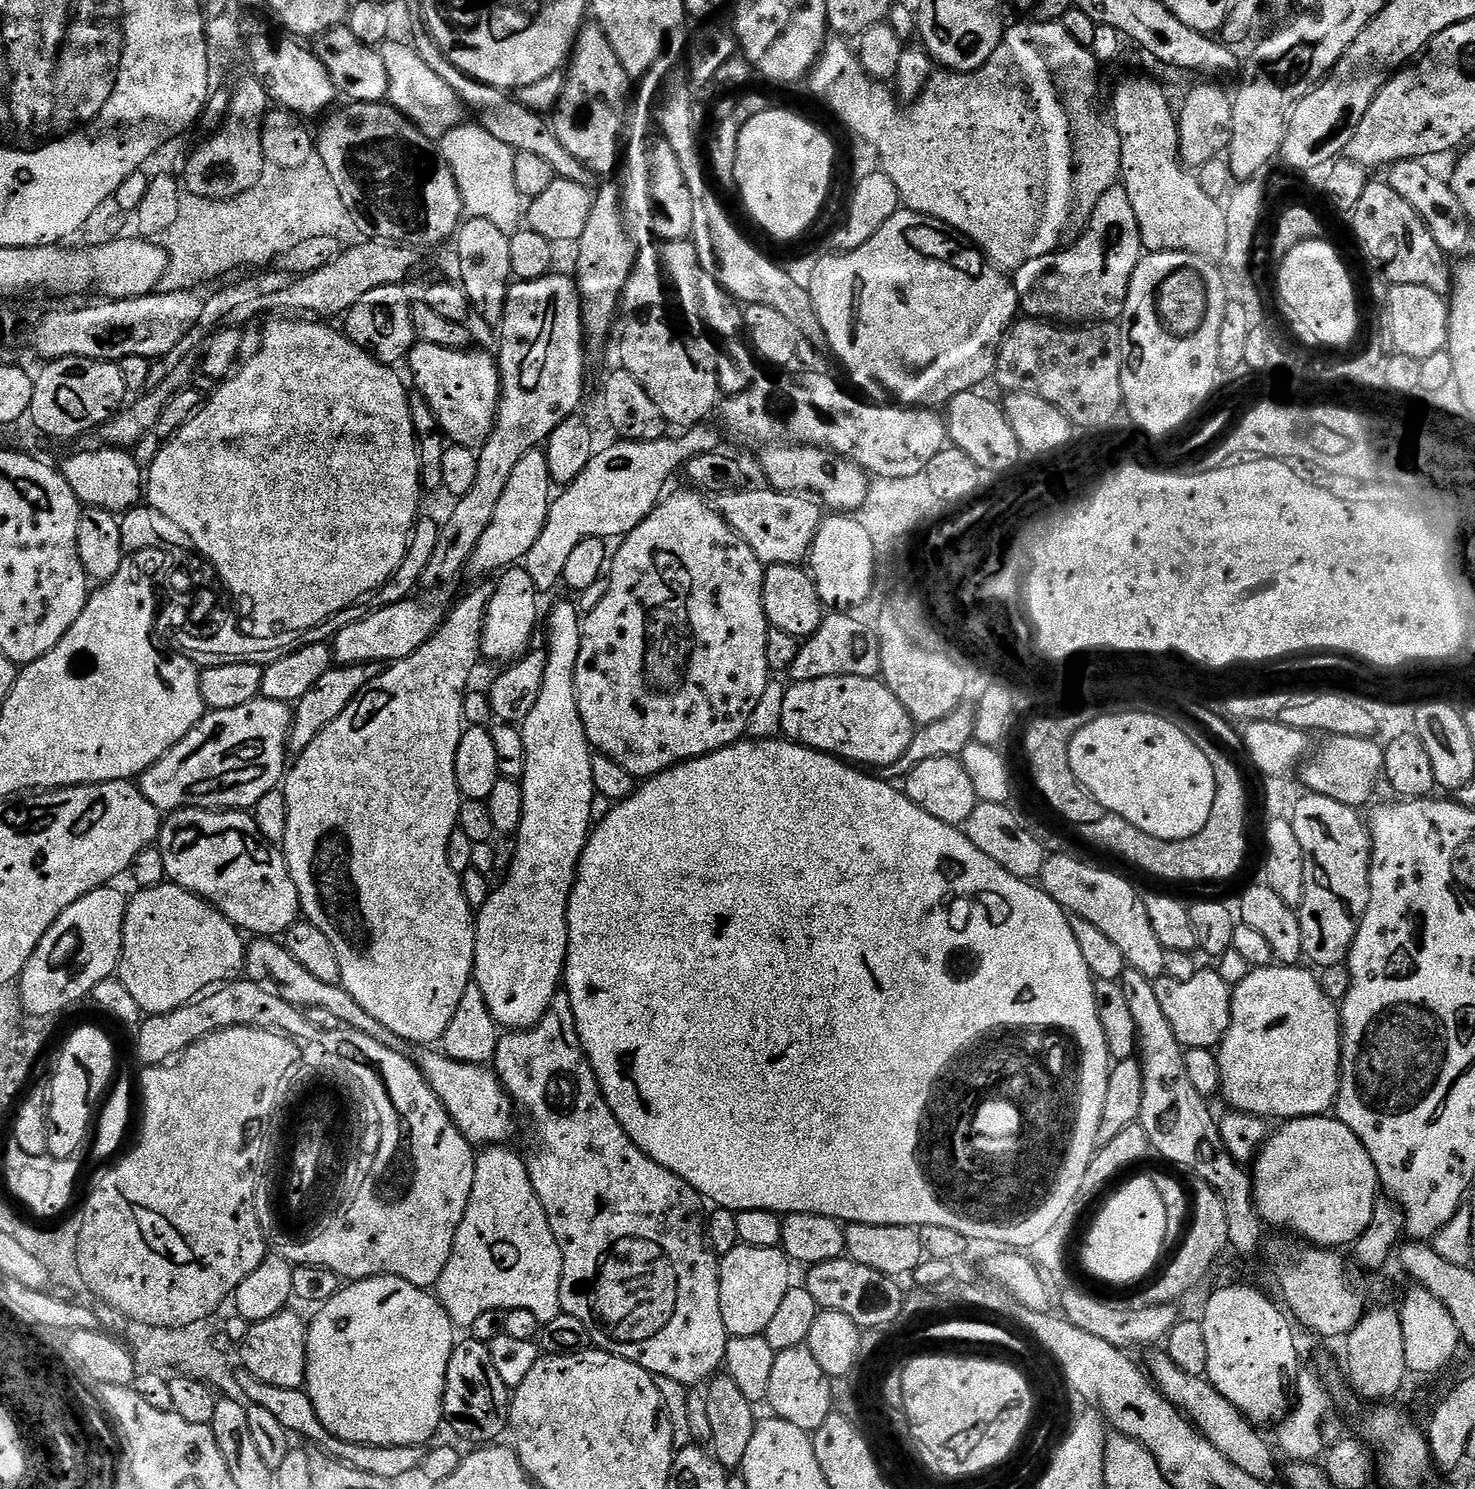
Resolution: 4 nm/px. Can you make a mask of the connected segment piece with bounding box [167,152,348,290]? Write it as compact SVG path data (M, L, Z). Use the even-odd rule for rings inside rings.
M313 152L306 156L305 161L301 165L294 166L294 170L290 172L276 172L276 170L270 170L266 172L266 176L262 178L262 182L258 184L258 188L252 192L252 194L246 194L243 192L242 195L237 196L235 199L230 201L216 201L194 198L193 200L181 201L179 206L179 218L173 229L172 234L174 236L174 250L169 251L169 262L168 271L169 277L174 278L175 285L182 287L183 289L191 289L190 286L200 284L202 282L208 282L216 279L220 274L226 274L234 271L237 266L261 266L265 267L272 257L272 252L278 252L278 250L286 250L298 242L302 242L304 238L312 238L312 236L320 236L320 234L344 234L348 232L348 224L346 224L346 212L344 212L344 206L334 190L334 176L330 174L329 170L326 169L326 164L321 158L318 152Z

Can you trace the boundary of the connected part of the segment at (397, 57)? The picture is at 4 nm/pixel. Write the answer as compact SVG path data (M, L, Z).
M386 40L385 44L379 45L376 51L382 58L387 72L389 103L399 114L415 124L427 139L438 140L461 123L461 103L452 97L449 87L434 76L415 47L404 47L398 42Z

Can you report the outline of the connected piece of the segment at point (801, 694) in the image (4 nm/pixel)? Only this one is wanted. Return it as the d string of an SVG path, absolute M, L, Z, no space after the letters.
M831 676L814 678L801 684L793 683L791 687L784 700L782 696L779 701L778 721L780 720L780 728L784 731L781 733L805 748L813 748L815 752L827 752L829 756L835 756L856 766L873 764L876 768L887 769L900 760L912 741L913 721L895 698L894 692L889 691L879 679L866 676Z

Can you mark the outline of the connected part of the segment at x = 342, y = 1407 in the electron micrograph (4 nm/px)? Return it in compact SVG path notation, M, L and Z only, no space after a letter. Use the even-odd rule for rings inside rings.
M369 1276L367 1280L357 1280L341 1287L340 1291L319 1305L317 1314L307 1325L308 1329L308 1363L304 1365L304 1388L312 1403L320 1424L332 1436L342 1438L351 1444L369 1444L370 1446L413 1446L427 1445L436 1427L442 1424L442 1403L444 1401L444 1375L452 1357L454 1325L439 1299L431 1291L416 1288L397 1276Z

